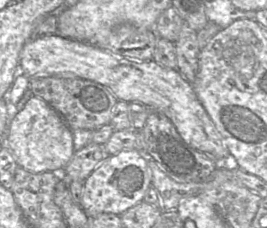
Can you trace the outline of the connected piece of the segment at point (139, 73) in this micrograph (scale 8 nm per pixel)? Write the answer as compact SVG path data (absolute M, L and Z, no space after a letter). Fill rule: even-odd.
M57 34L33 37L22 48L19 67L29 79L35 76L78 77L102 84L110 89L118 101L138 102L148 109L162 112L175 126L182 139L192 148L204 152L215 160L226 158L230 153L215 124L198 99L193 85L177 69L165 68L154 60L136 61L99 49L87 42L63 38Z

